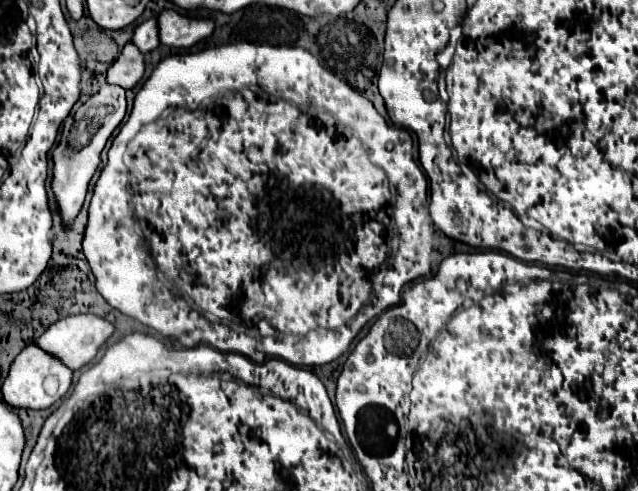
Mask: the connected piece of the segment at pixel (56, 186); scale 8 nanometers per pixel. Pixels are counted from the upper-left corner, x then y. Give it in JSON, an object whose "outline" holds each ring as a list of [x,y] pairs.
{"outline":[[[105,84],[97,94],[93,94],[85,104],[79,106],[79,110],[61,124],[59,140],[53,146],[53,178],[51,178],[51,190],[55,194],[55,204],[61,214],[61,224],[67,228],[75,216],[79,214],[89,182],[101,164],[101,150],[105,148],[109,136],[113,130],[121,124],[125,116],[125,90]]]}

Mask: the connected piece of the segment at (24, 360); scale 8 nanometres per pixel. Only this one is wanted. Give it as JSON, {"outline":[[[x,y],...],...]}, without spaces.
{"outline":[[[29,344],[21,350],[21,354],[13,360],[9,376],[5,378],[1,386],[1,394],[5,404],[11,408],[27,408],[27,410],[43,410],[55,404],[59,398],[63,398],[71,386],[73,372],[59,364],[59,360],[53,360],[47,352],[41,352],[35,344]]]}

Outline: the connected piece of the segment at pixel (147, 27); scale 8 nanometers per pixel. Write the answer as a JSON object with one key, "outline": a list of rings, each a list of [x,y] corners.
{"outline":[[[155,18],[143,22],[137,26],[135,34],[133,34],[133,40],[131,40],[141,54],[147,54],[151,50],[155,50],[159,46],[159,36],[157,36],[157,22]]]}

